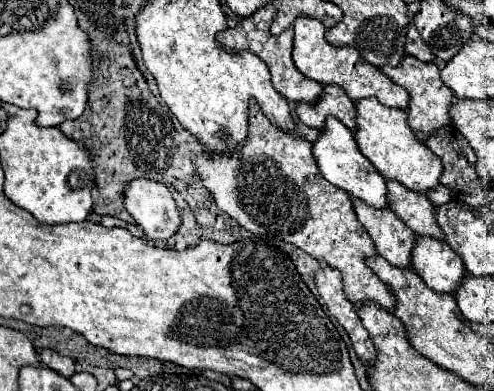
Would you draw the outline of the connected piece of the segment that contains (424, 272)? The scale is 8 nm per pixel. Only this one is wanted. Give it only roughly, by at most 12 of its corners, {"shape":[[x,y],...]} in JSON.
{"shape":[[417,235],[411,269],[437,293],[467,275],[445,241]]}

